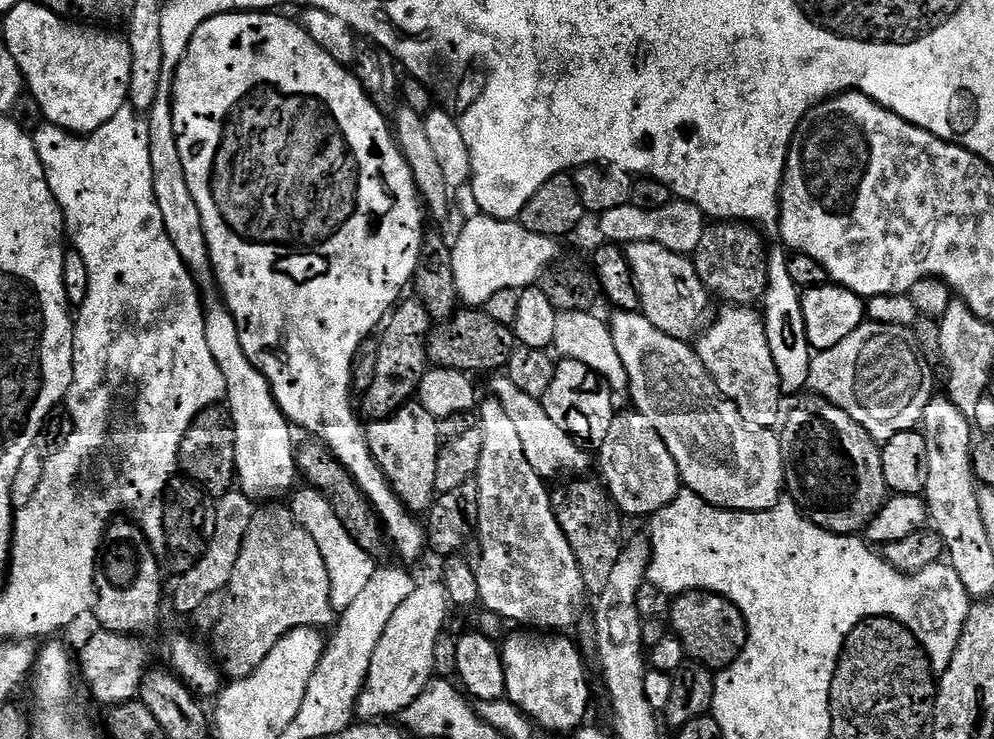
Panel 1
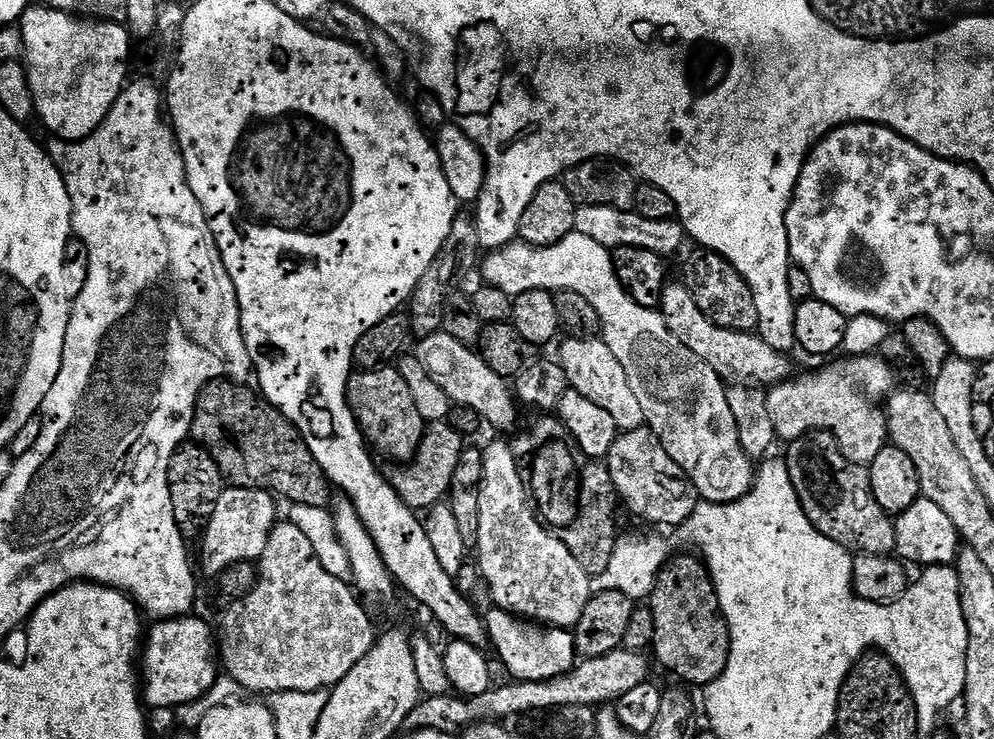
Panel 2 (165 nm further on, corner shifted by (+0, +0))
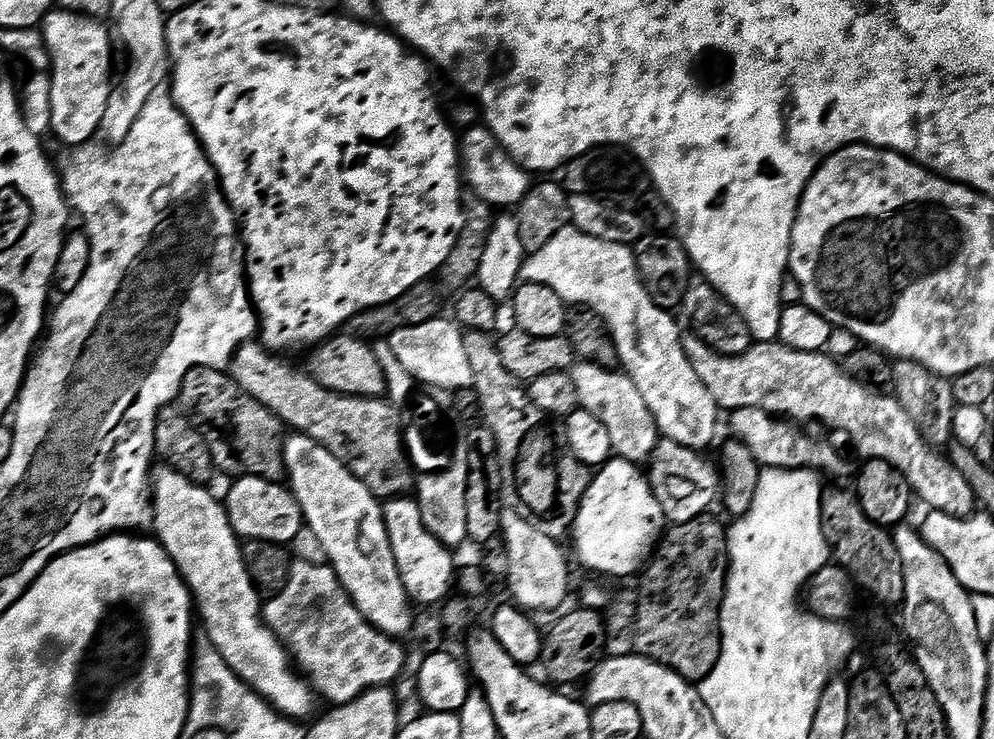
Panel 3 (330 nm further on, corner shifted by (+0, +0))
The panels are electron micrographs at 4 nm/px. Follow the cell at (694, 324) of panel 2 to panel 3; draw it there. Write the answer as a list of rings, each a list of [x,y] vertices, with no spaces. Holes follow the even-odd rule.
[[[685,335],[684,352],[689,359],[690,366],[694,366],[694,374],[702,378],[702,386],[710,392],[714,398],[717,409],[726,410],[729,413],[739,408],[756,407],[766,411],[777,418],[794,420],[821,420],[840,432],[845,432],[852,439],[856,452],[864,456],[865,461],[885,460],[890,466],[903,474],[906,482],[914,493],[915,499],[920,500],[934,512],[944,512],[947,516],[963,518],[973,515],[977,511],[978,501],[974,490],[969,486],[968,480],[951,459],[939,456],[937,449],[924,439],[924,435],[918,430],[915,422],[906,414],[906,410],[896,401],[895,395],[877,394],[873,389],[859,384],[844,371],[843,367],[835,359],[823,351],[799,352],[788,348],[779,342],[756,342],[747,348],[741,356],[724,356],[723,353],[713,350],[707,339]]]

